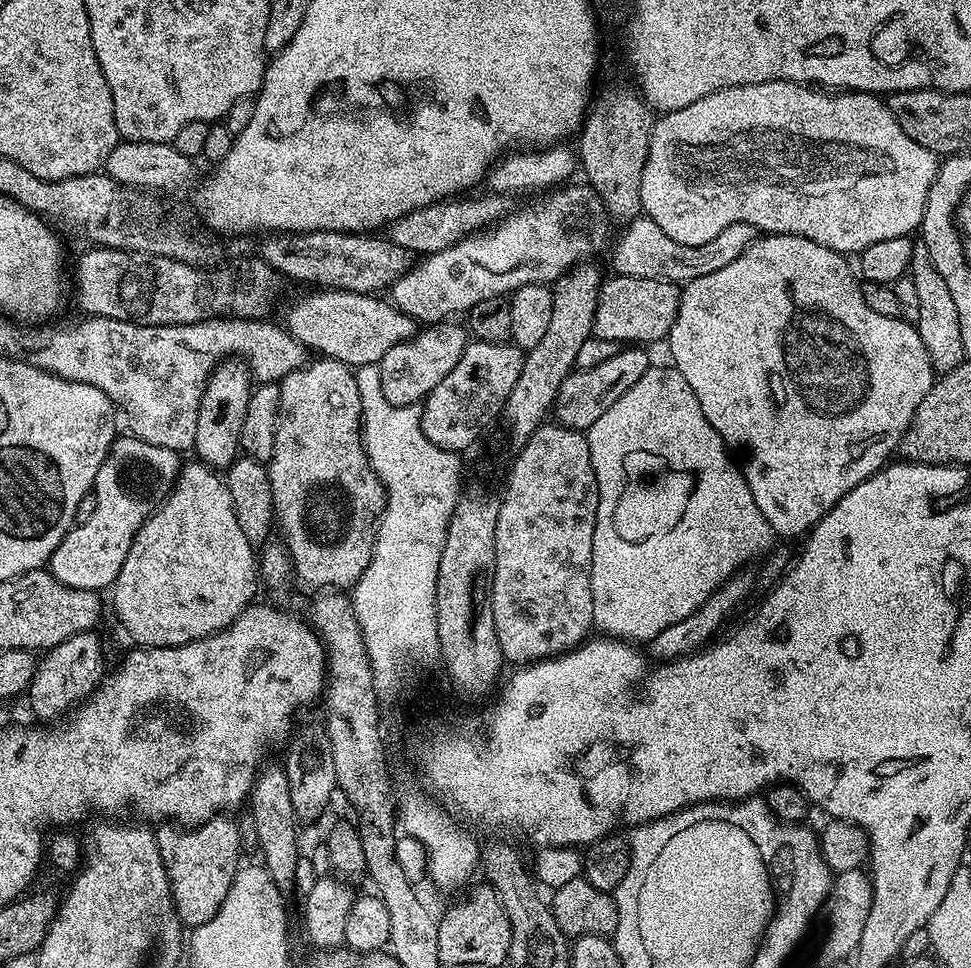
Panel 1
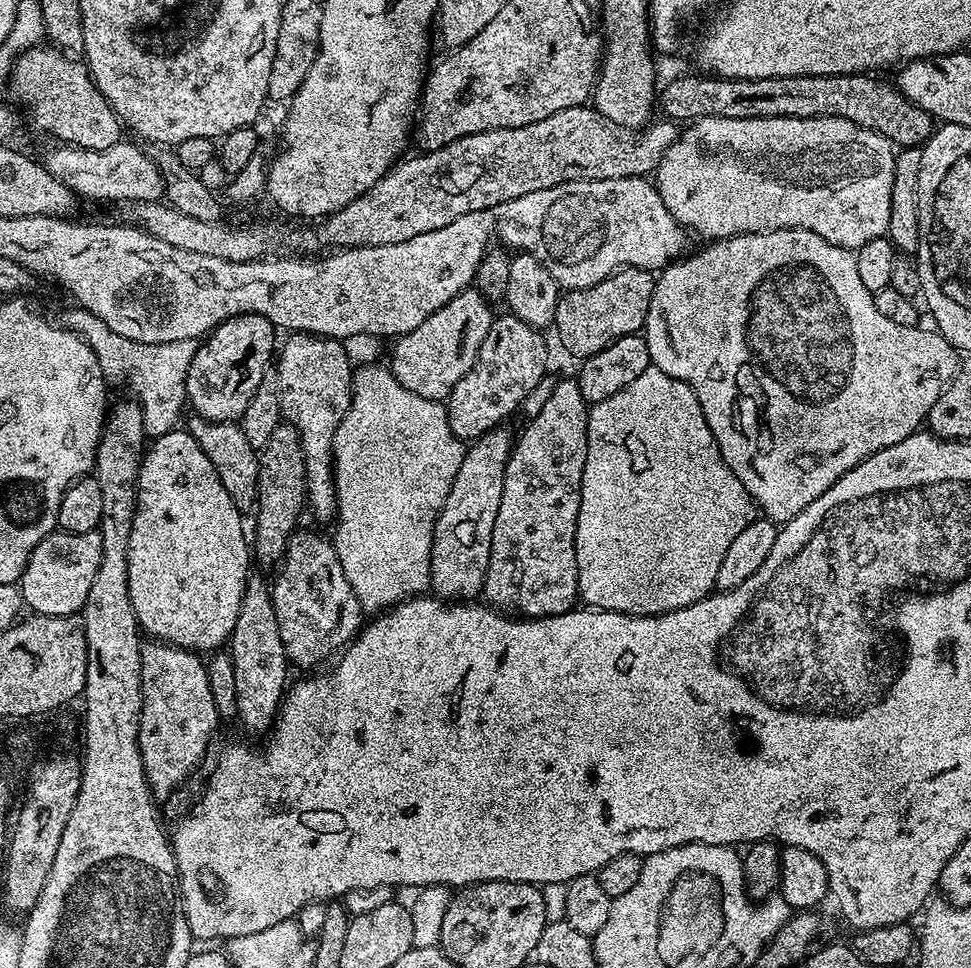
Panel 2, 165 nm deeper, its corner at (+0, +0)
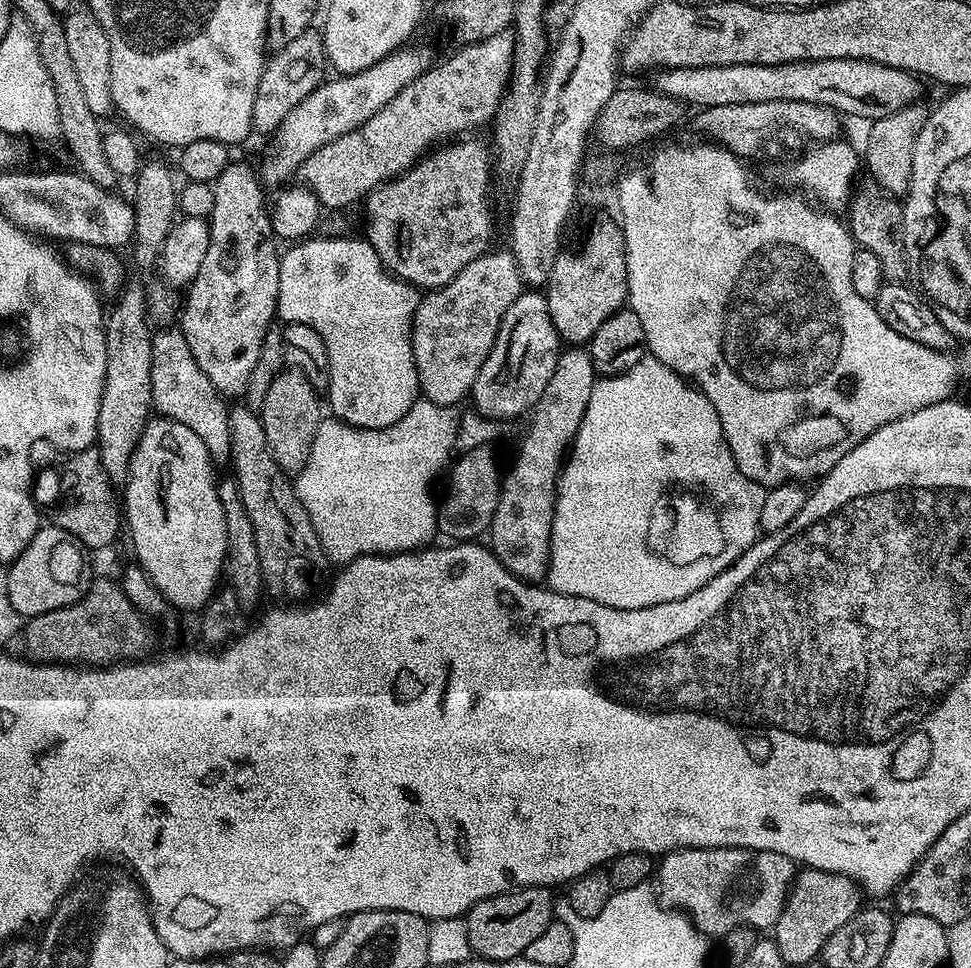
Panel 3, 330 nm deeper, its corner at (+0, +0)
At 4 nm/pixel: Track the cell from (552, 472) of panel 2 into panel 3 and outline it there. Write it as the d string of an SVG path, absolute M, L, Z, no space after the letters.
M568 346L561 351L554 375L550 382L546 382L542 398L538 398L530 413L532 421L516 452L516 461L503 477L490 527L490 547L502 566L521 580L540 582L548 575L556 484L560 481L560 470L564 467L566 453L571 449L572 439L578 434L578 426L582 426L586 406L590 406L590 394L597 379L598 373L587 347Z

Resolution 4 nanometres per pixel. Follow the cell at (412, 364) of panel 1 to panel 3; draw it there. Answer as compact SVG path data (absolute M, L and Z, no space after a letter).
M489 250L462 266L446 286L421 295L412 323L412 345L423 399L450 408L471 393L474 378L478 378L478 370L482 370L482 362L494 346L502 318L521 291L518 262L511 251Z

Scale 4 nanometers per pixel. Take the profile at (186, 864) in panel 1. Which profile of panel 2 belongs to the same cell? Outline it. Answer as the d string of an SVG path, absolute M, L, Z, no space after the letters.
M144 642L140 645L140 653L142 710L138 746L148 787L152 789L153 797L163 802L167 796L174 795L203 762L222 717L216 708L214 694L210 694L208 665L193 649L163 642Z

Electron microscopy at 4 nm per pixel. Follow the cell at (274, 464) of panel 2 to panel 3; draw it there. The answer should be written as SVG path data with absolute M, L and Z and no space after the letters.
M288 366L276 375L274 382L270 382L270 390L266 390L266 398L258 409L260 421L266 430L266 442L270 446L270 454L274 454L274 462L278 462L278 466L286 473L301 472L306 466L306 458L310 458L310 446L314 446L314 434L318 434L318 426L322 419L320 413L322 400L316 396L319 396L318 390L306 378L306 374Z

